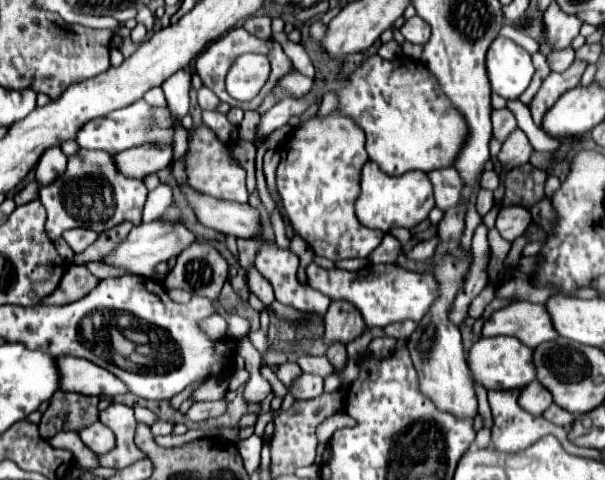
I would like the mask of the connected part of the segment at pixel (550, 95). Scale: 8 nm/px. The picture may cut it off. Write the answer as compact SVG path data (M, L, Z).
M575 61L567 71L563 71L563 73L551 73L551 75L543 81L539 93L535 95L535 99L533 99L531 105L529 105L531 115L533 115L533 119L535 119L537 125L541 123L541 117L545 115L545 111L551 109L553 103L555 103L567 89L573 89L573 87L579 85L579 79L581 79L585 67L587 67L587 63Z

